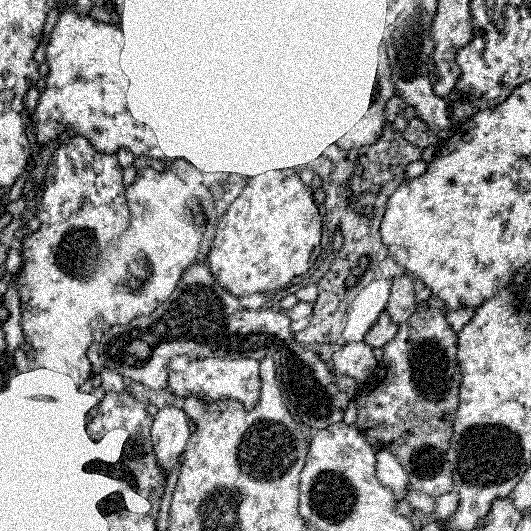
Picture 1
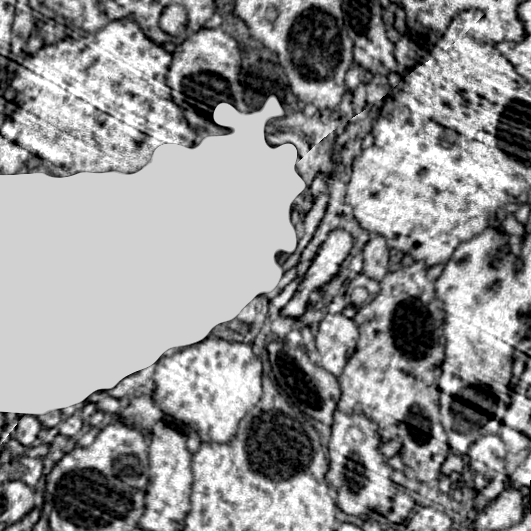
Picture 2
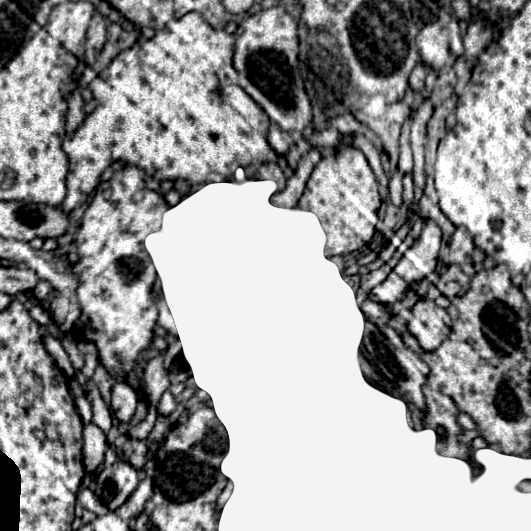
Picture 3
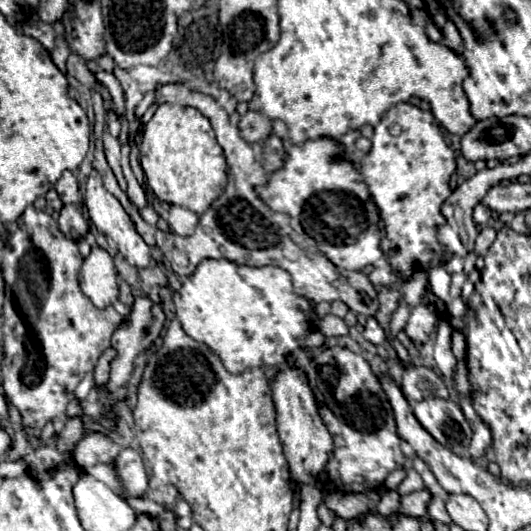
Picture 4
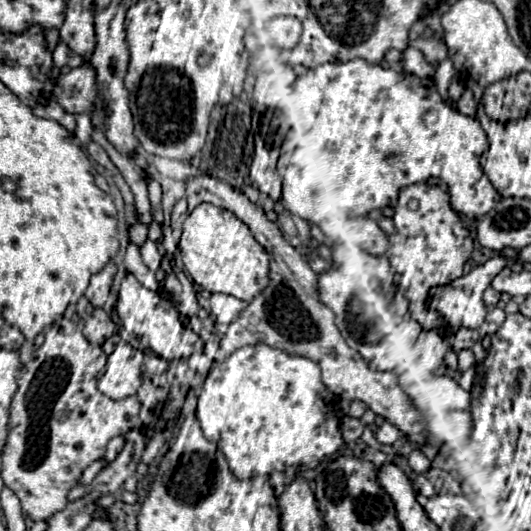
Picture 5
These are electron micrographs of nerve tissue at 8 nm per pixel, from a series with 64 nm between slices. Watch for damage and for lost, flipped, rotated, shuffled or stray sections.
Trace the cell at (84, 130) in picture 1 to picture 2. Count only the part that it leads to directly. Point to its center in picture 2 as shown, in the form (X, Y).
(97, 107)

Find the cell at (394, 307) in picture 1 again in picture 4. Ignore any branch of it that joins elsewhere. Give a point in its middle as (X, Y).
(68, 186)

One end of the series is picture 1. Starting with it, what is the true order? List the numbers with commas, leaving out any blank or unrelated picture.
1, 2, 3, 4, 5

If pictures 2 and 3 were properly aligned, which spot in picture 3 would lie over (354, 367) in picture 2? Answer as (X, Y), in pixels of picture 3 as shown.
(447, 353)

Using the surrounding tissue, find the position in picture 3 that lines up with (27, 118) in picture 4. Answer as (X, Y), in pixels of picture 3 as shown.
(498, 150)

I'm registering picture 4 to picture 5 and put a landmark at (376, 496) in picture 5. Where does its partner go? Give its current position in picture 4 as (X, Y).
(370, 396)

